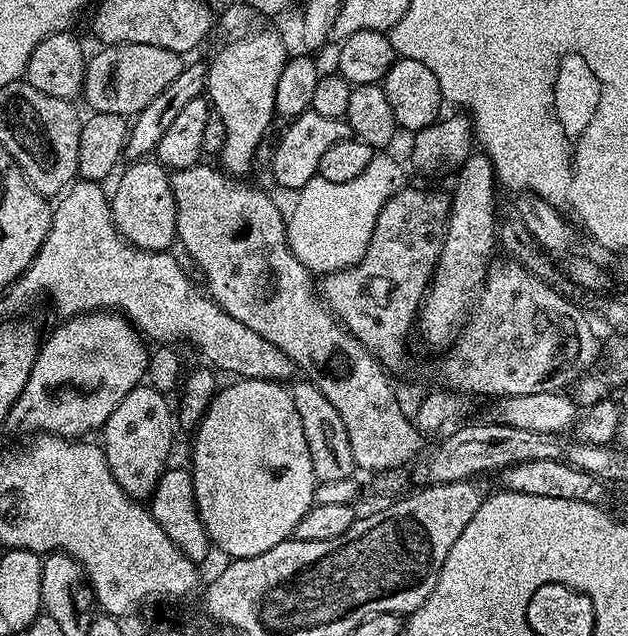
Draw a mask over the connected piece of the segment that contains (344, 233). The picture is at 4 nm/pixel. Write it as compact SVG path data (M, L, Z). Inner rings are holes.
M378 153L375 161L347 184L331 184L331 180L314 176L296 195L297 203L293 211L288 211L285 223L287 240L291 252L314 275L333 274L353 266L367 252L383 204L406 185L404 168L387 155Z

